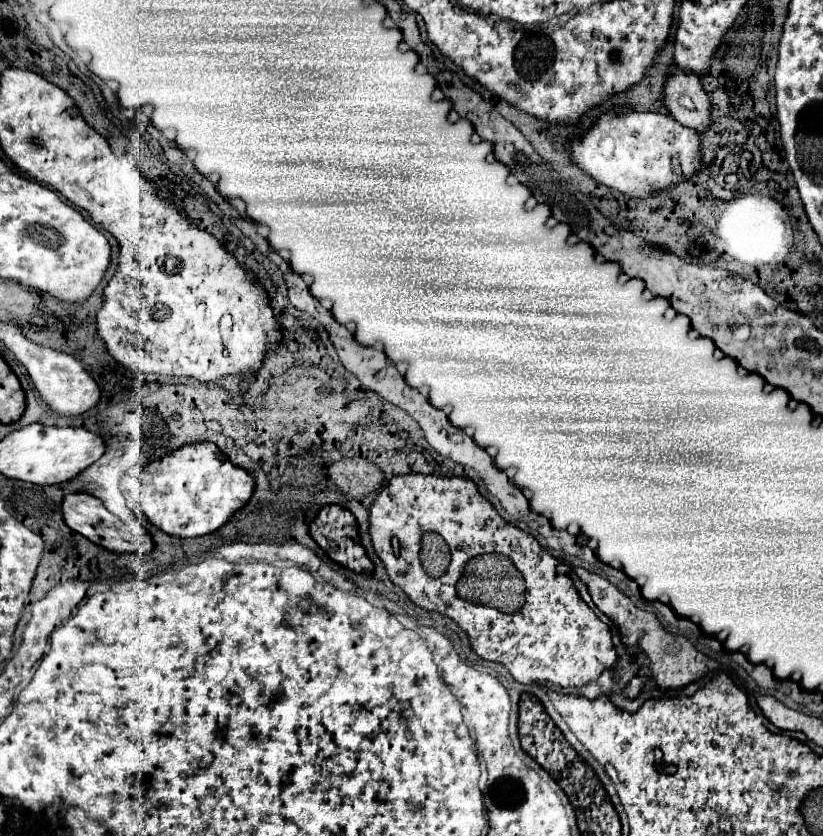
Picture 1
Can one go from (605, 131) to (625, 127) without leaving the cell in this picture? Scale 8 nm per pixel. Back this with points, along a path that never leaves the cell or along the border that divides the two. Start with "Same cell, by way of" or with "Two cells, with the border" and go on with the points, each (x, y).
Same cell, by way of (616, 133)

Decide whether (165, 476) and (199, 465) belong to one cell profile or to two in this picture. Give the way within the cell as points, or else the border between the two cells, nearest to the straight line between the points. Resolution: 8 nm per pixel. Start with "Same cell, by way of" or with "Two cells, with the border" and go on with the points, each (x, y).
Same cell, by way of (182, 475)

